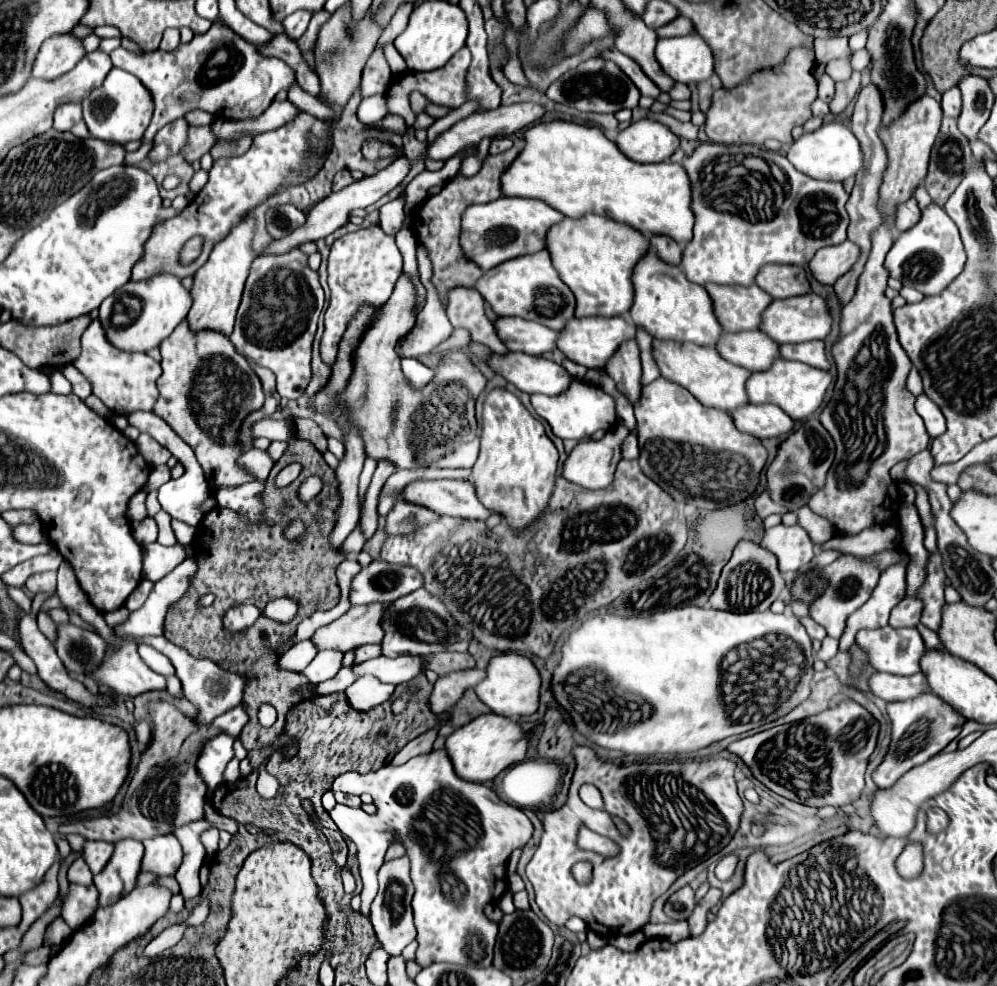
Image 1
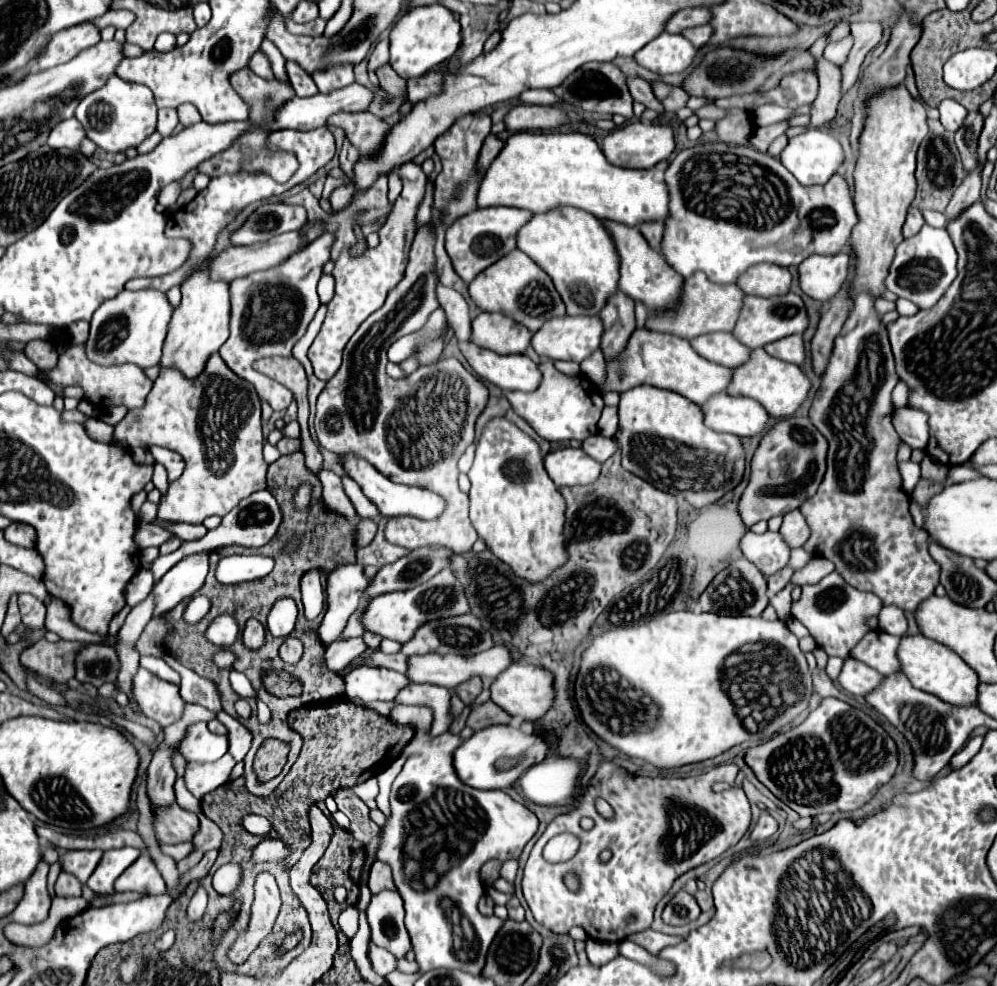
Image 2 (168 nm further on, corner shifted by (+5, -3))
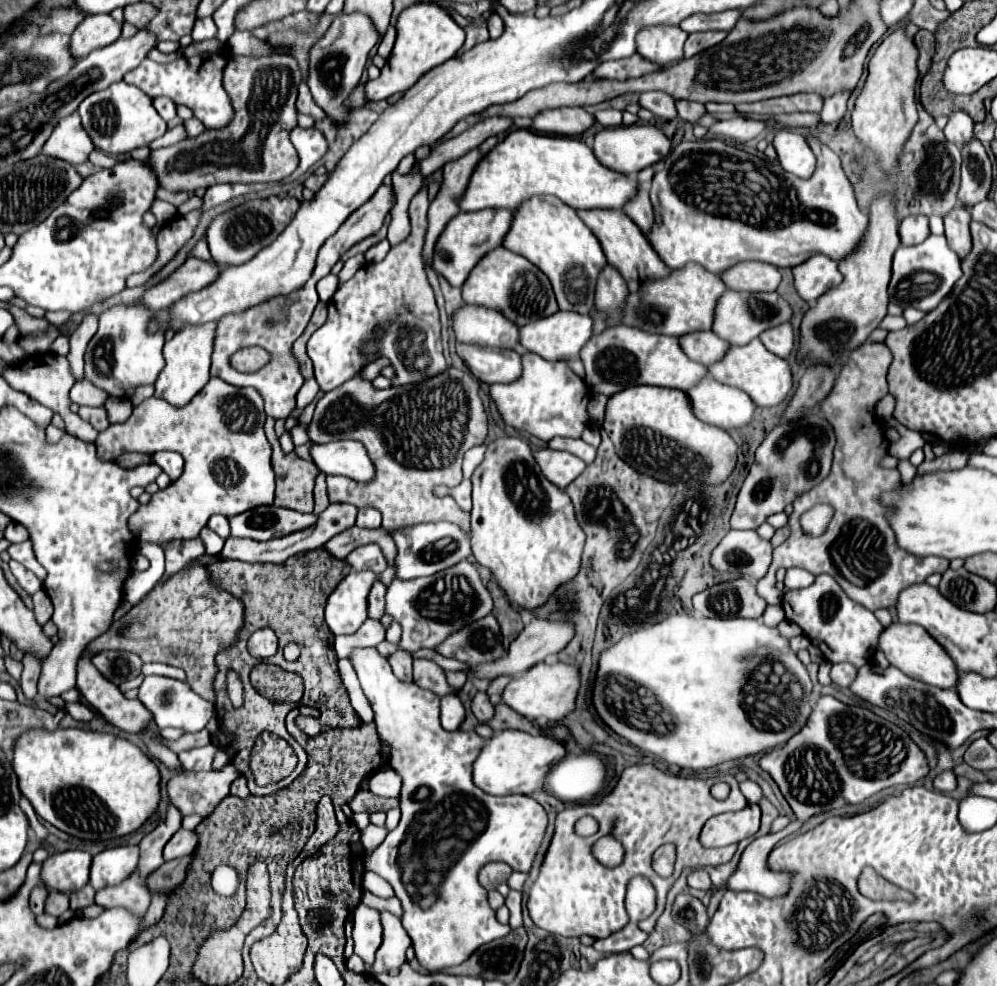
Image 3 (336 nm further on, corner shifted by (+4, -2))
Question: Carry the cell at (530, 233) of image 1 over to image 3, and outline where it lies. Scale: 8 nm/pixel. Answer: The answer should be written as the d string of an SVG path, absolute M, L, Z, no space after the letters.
M478 210L478 212L458 212L440 234L434 246L432 270L448 280L450 286L460 288L476 262L496 246L502 246L506 232L510 230L512 212L510 210Z

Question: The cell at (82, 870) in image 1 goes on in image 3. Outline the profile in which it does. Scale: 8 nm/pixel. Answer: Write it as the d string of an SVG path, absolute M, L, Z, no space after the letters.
M50 892L48 898L46 898L44 912L58 918L58 916L60 916L62 912L66 912L66 910L68 910L68 896L66 896L66 894L60 894L60 892Z

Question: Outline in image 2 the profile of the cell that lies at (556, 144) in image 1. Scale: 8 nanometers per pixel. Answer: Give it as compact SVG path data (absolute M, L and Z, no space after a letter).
M531 131L513 133L507 139L503 151L497 155L497 159L487 169L485 179L479 185L477 205L479 207L509 205L509 207L527 209L531 213L543 213L543 211L551 211L557 207L577 207L577 209L593 213L597 219L617 221L629 227L637 227L645 221L665 223L669 219L669 191L661 179L653 177L653 169L623 169L623 167L611 165L605 159L601 147L595 143L595 139L591 135L583 135L577 131L571 131L571 133L531 133Z

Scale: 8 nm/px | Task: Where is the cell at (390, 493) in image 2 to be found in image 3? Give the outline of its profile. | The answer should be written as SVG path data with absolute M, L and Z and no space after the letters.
M354 440L312 444L310 458L324 474L346 476L356 482L370 482L374 478L374 466L366 454L366 448Z

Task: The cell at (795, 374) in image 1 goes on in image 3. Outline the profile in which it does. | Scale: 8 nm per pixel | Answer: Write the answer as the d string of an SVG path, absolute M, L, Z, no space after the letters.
M754 338L746 346L732 346L726 352L726 358L722 358L722 362L716 362L714 366L708 368L708 374L714 376L722 384L744 390L752 398L752 402L762 408L780 404L792 390L792 374L790 374L788 362L768 352L758 338Z

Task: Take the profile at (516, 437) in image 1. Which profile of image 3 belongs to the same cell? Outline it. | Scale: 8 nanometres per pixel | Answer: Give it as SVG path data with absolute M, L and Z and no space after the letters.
M504 436L488 446L484 462L472 474L472 502L474 508L470 530L474 558L492 572L510 604L522 610L544 606L546 598L550 598L558 586L570 582L570 578L578 574L586 534L574 516L570 496L542 476L540 466L536 464L530 446L524 440Z

